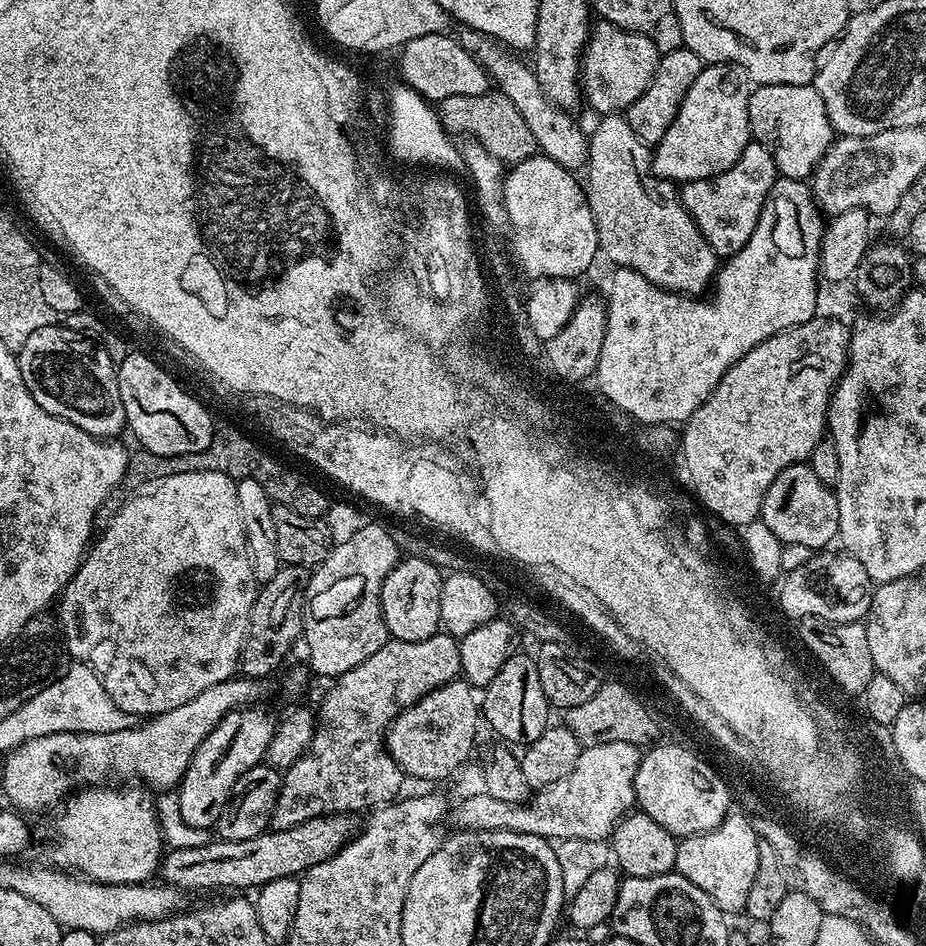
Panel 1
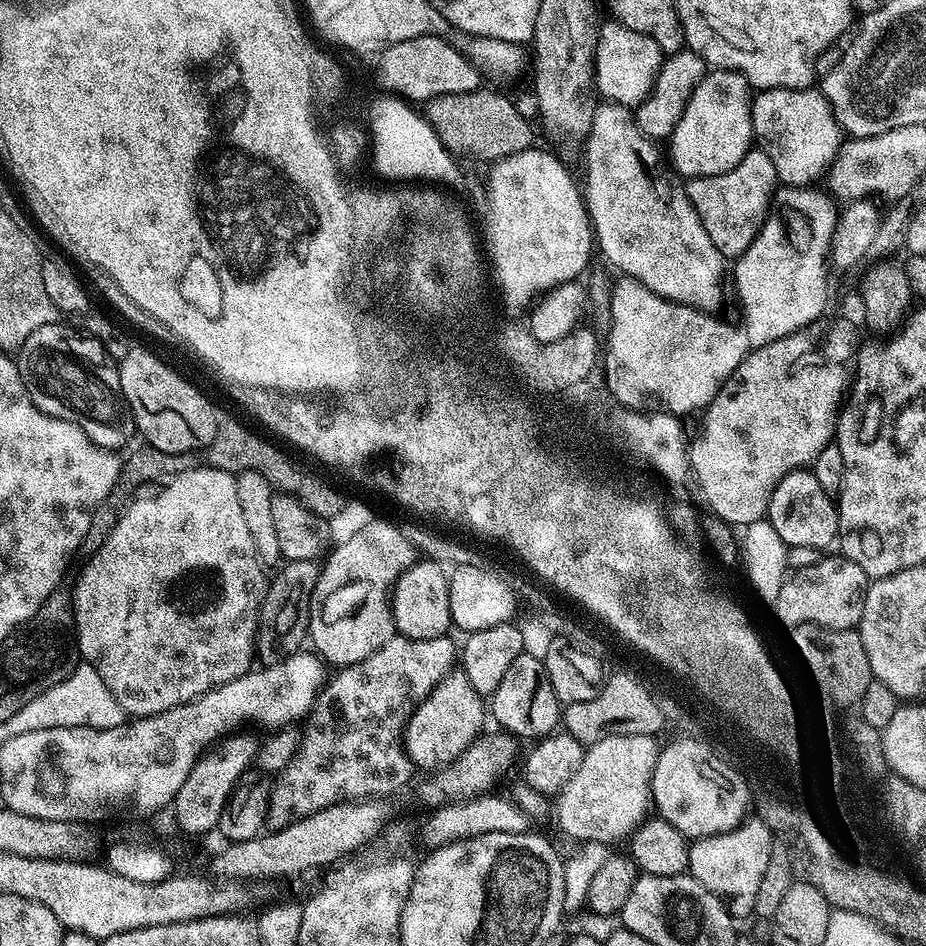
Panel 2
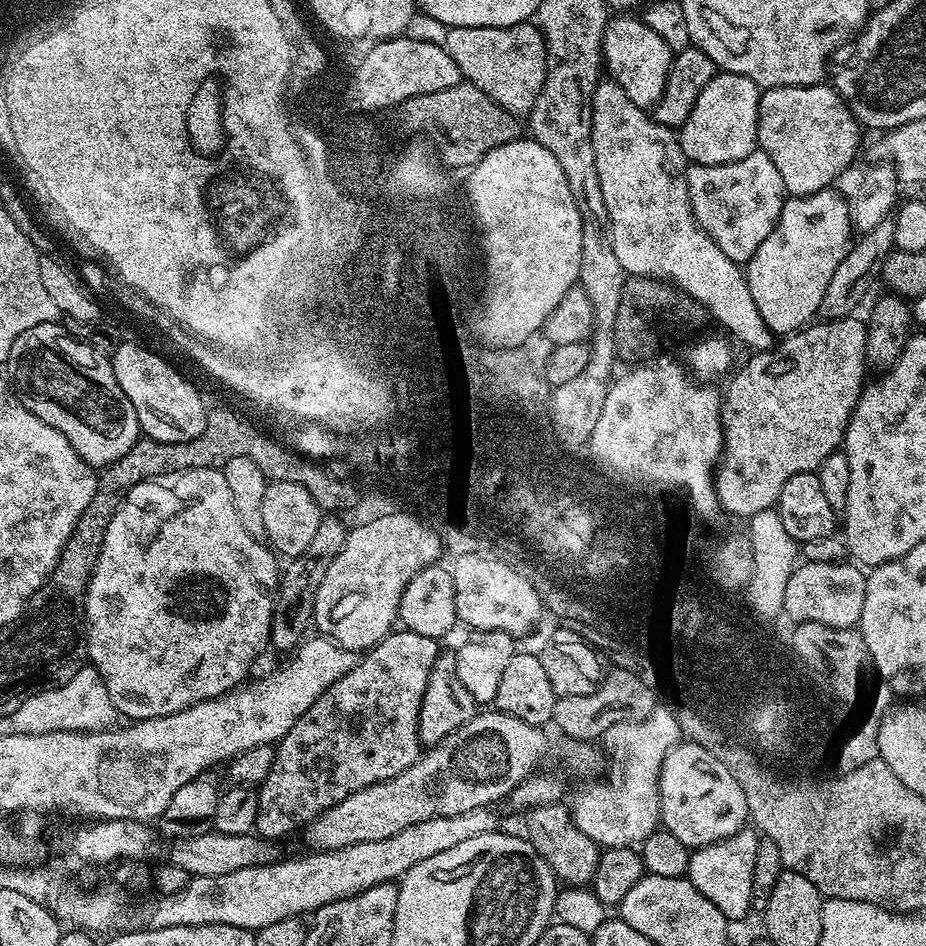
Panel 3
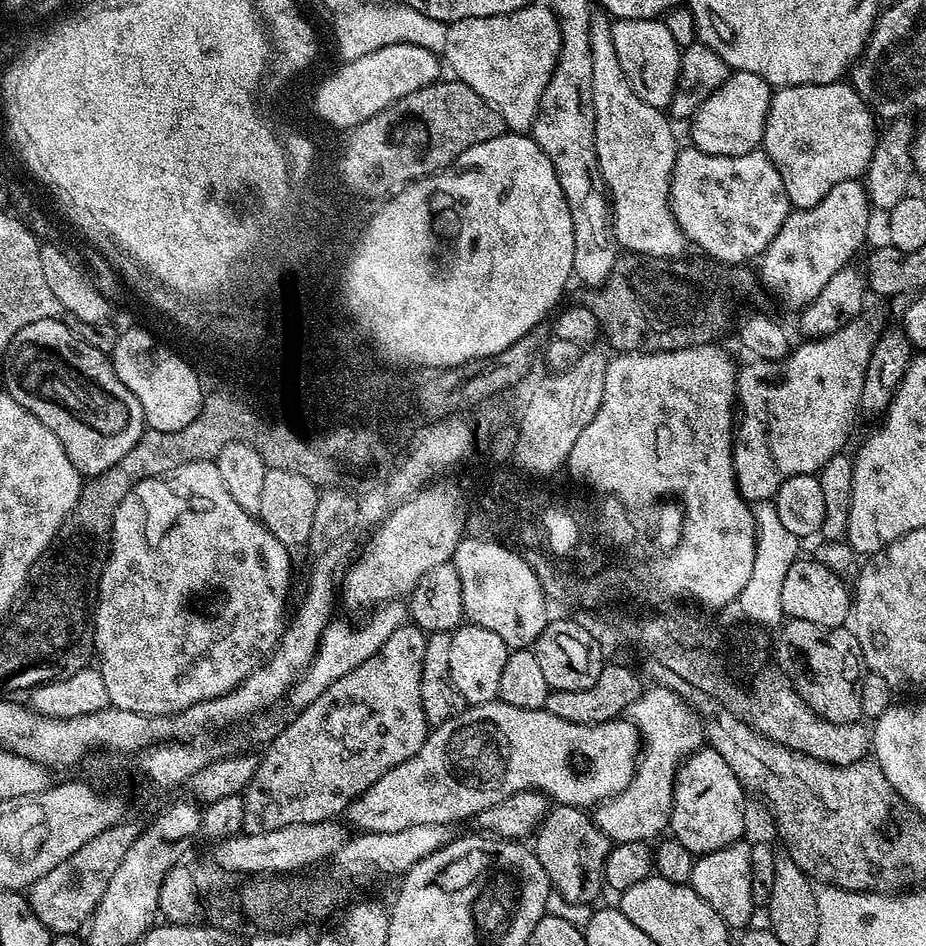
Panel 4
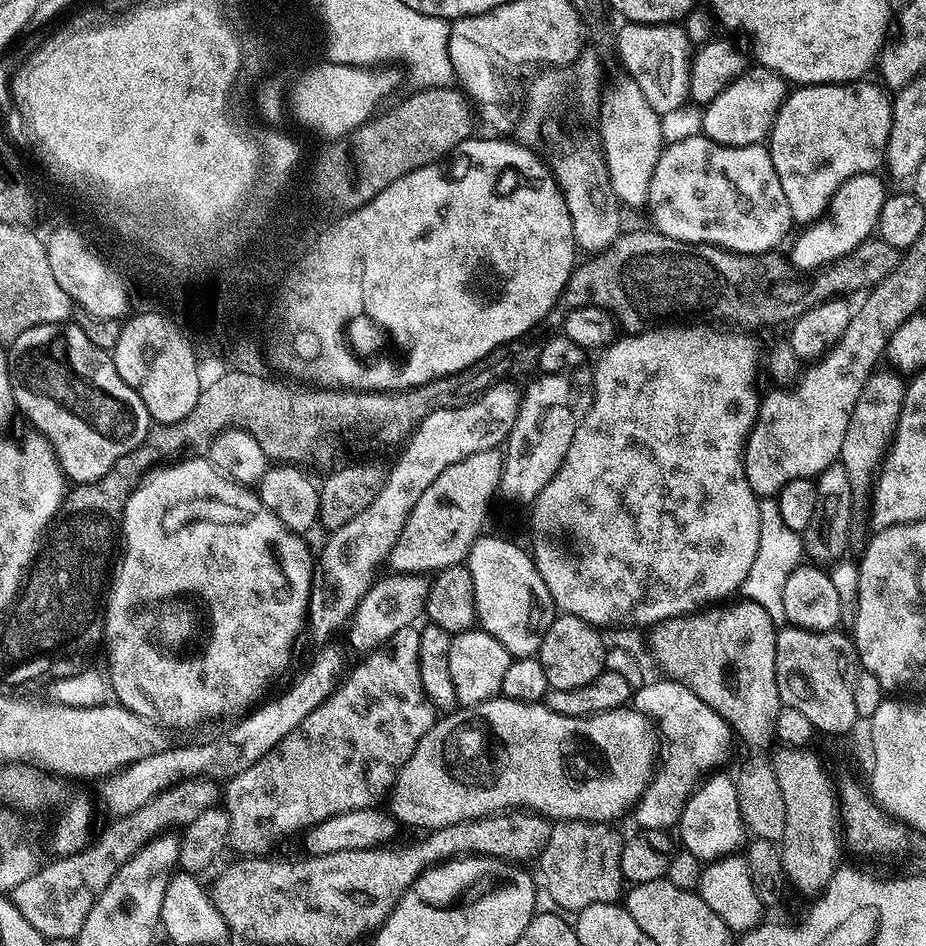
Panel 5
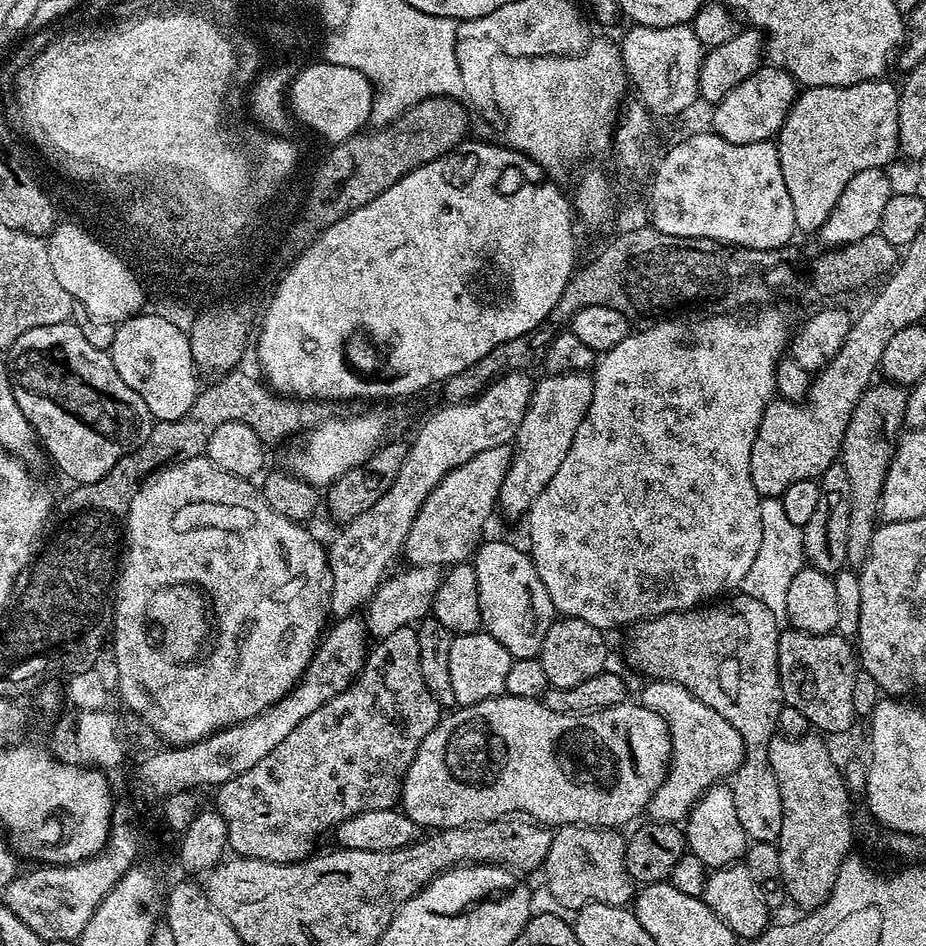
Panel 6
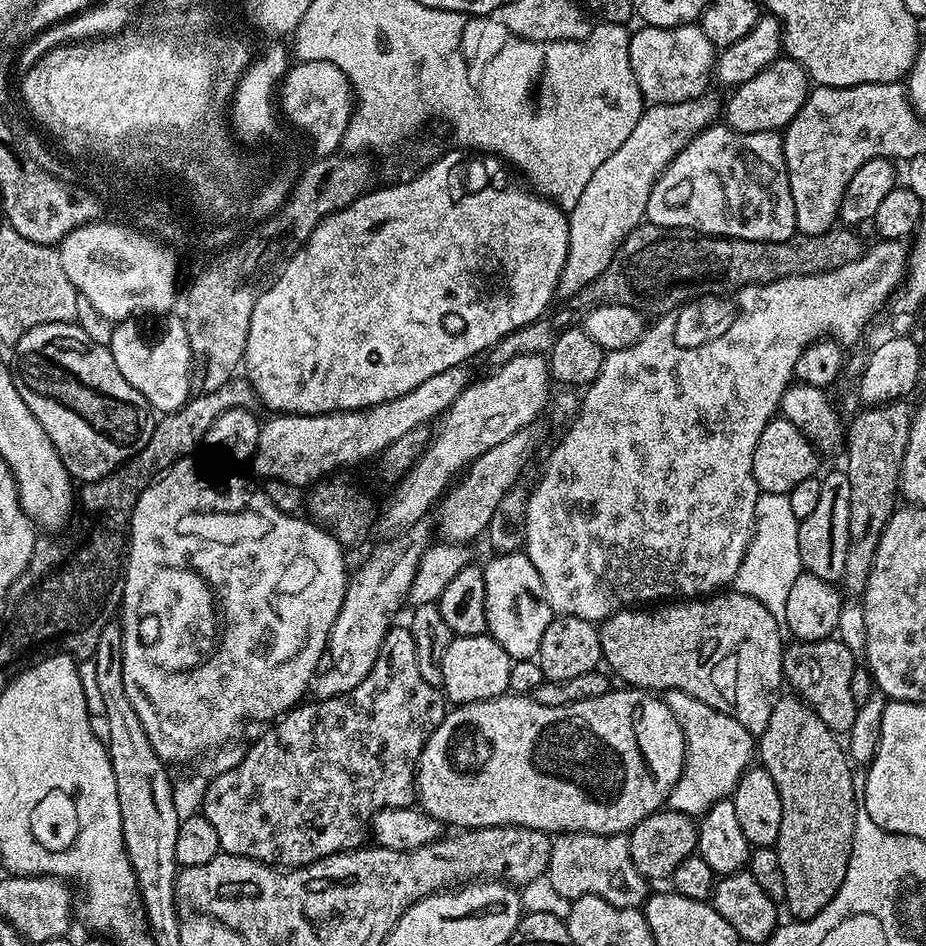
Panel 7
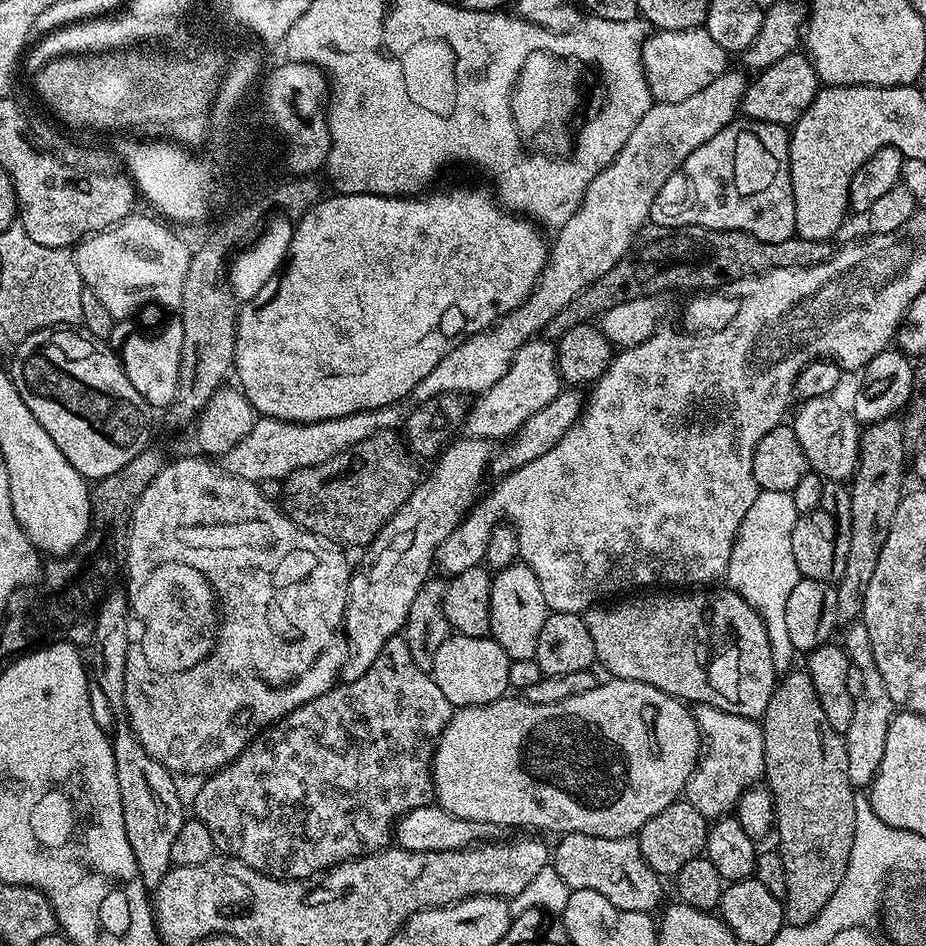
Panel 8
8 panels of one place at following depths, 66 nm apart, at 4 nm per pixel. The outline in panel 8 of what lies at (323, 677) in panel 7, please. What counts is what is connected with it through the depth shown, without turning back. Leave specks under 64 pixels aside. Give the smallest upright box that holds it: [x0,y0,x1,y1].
[339,439,494,684]

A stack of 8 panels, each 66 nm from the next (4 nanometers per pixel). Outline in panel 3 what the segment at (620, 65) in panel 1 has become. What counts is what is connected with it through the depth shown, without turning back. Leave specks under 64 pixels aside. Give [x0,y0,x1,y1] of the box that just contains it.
[602,14,674,110]

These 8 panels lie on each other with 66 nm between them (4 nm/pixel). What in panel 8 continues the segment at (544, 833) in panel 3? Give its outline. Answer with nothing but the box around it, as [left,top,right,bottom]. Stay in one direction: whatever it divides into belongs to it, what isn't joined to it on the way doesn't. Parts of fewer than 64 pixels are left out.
[552,833,663,913]

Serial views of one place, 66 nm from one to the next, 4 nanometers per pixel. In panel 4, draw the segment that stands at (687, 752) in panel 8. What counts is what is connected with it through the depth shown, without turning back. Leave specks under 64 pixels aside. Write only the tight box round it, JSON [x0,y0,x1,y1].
[347,699,641,832]

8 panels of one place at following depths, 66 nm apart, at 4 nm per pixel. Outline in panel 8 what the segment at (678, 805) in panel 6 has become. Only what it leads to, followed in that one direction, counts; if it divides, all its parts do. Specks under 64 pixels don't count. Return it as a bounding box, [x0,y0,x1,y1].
[682,704,764,822]

